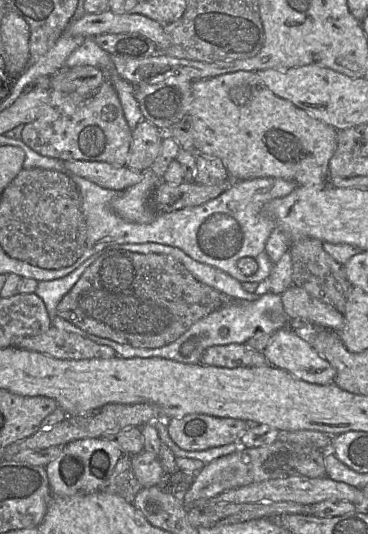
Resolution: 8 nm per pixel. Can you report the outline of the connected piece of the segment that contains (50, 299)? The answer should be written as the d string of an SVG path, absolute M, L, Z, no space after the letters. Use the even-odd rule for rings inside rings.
M90 257L73 272L63 278L38 282L35 294L44 302L51 320L57 316L57 305L73 288L84 271L94 262Z

